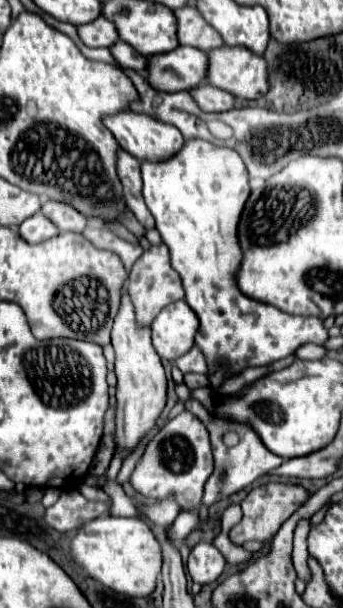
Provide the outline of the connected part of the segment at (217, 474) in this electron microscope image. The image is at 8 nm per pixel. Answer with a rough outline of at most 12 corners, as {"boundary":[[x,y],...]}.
{"boundary":[[202,421],[214,473],[202,507],[282,465],[248,425]]}

